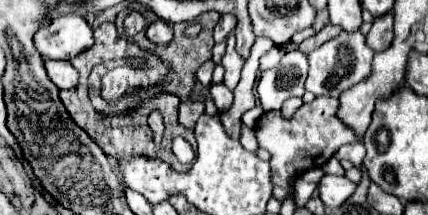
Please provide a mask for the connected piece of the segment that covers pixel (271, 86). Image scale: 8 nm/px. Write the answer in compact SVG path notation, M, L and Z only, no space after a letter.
M287 52L275 68L261 74L257 90L263 110L281 110L287 98L301 98L305 94L305 80L307 56L301 52Z

